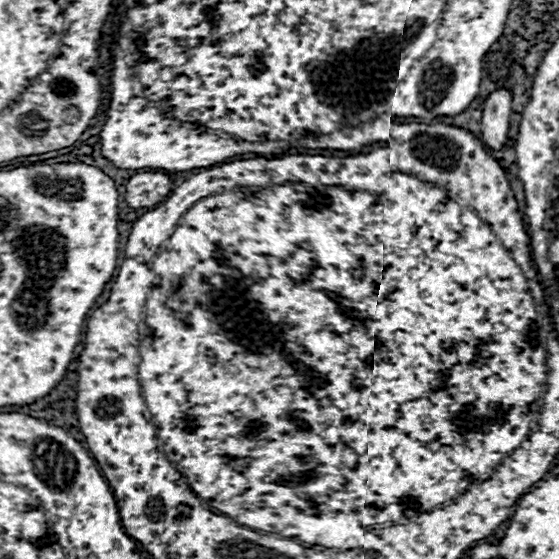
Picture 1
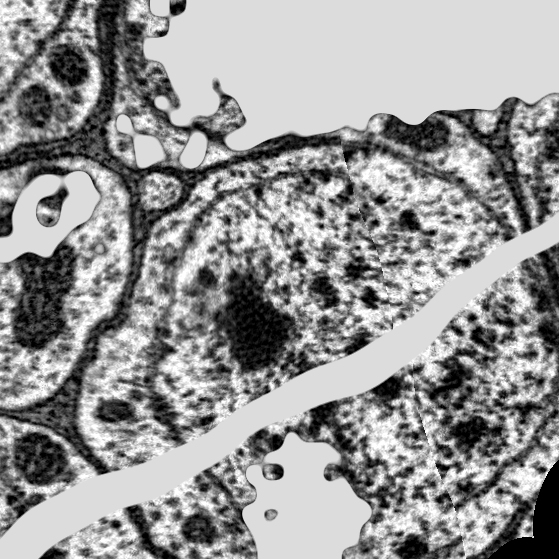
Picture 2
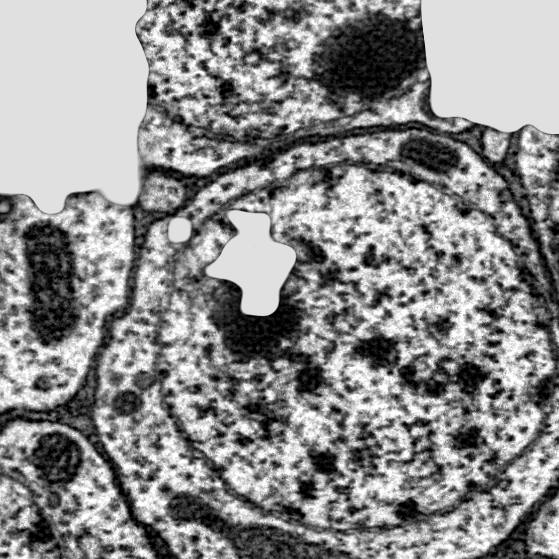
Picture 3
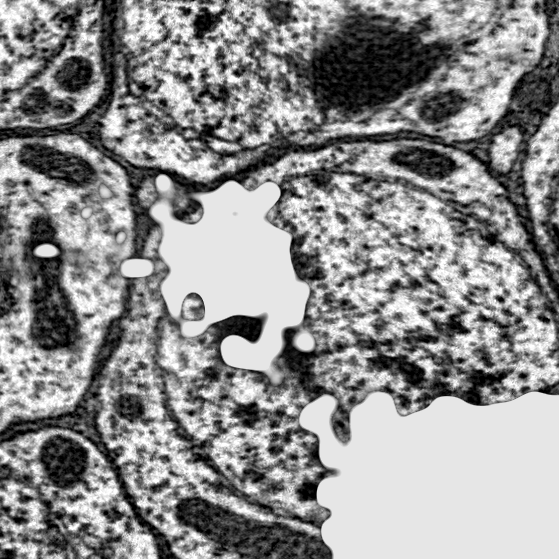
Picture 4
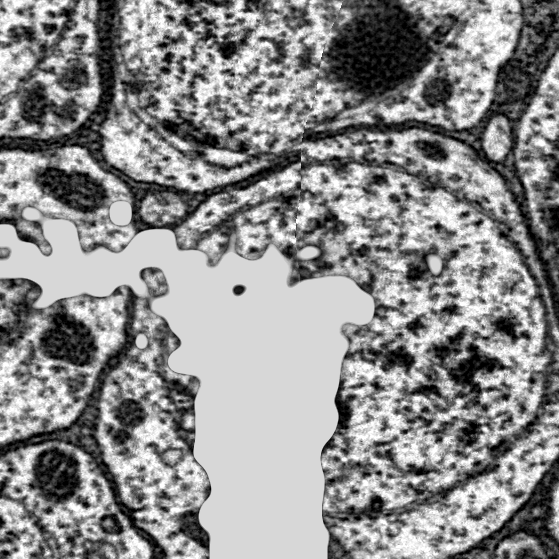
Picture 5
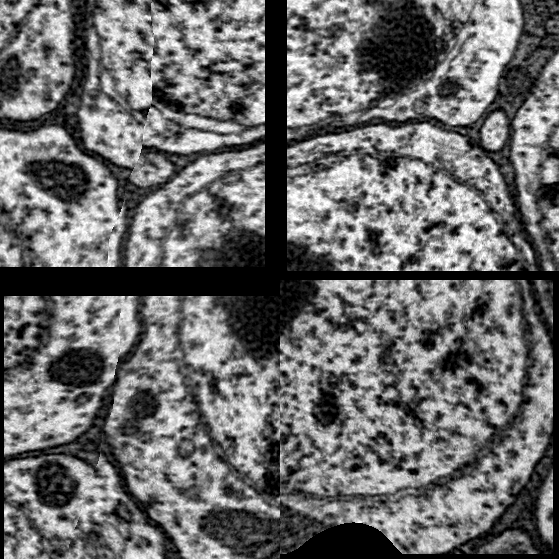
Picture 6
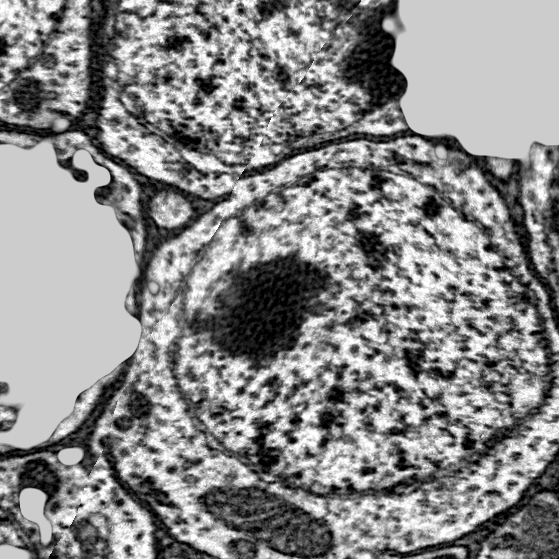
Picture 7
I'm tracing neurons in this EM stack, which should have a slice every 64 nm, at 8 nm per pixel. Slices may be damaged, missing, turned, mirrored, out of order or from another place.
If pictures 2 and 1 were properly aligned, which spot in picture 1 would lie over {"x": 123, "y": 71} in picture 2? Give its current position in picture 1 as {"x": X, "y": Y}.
{"x": 121, "y": 79}

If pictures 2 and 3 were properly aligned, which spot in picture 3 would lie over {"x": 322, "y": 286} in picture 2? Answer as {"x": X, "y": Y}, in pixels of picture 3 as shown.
{"x": 337, "y": 279}

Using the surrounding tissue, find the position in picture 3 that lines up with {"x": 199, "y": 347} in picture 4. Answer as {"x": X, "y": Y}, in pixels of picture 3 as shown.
{"x": 202, "y": 342}

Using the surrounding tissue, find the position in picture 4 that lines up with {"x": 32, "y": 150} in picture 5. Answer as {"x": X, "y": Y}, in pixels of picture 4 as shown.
{"x": 30, "y": 135}

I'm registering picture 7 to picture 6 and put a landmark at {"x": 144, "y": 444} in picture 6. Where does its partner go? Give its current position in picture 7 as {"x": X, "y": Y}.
{"x": 136, "y": 437}

